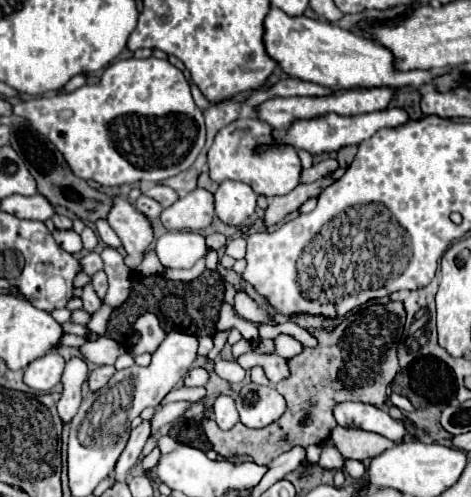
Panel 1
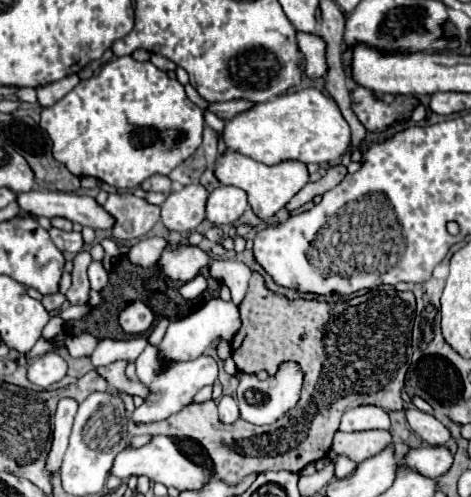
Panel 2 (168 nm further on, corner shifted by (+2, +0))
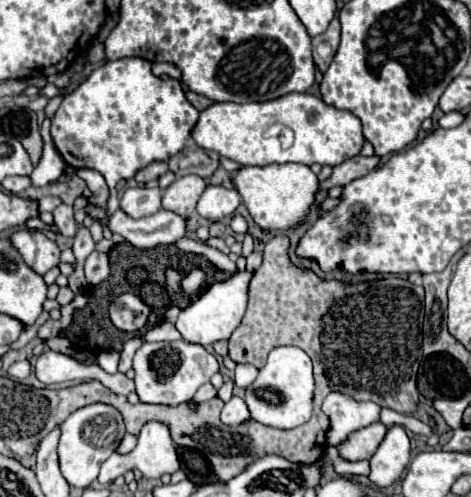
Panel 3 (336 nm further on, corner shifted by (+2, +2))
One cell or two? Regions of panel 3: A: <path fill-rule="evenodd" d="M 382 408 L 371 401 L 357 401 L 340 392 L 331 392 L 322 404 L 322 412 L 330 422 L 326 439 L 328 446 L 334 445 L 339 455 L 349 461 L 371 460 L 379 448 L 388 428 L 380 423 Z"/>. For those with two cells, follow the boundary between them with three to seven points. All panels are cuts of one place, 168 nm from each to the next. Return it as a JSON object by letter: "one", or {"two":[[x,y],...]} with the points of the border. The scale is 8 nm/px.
{"A":{"two":[[379,421],[376,420],[366,426],[353,430],[336,446]]}}

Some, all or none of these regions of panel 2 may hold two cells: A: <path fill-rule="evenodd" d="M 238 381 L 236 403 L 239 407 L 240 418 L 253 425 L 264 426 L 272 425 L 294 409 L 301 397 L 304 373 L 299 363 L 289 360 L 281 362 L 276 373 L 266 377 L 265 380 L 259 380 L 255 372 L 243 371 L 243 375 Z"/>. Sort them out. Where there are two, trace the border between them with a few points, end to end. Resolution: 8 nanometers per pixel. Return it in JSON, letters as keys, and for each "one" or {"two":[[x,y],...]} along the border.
{"A":"one"}

